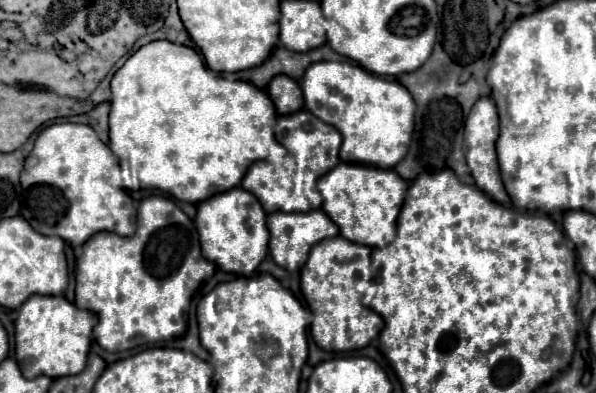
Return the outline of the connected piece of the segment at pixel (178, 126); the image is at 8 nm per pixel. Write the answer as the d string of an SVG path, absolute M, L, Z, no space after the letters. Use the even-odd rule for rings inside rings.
M152 41L152 43L148 43L148 45L144 45L144 47L140 47L116 73L114 73L114 77L112 77L112 101L110 101L111 110L109 113L108 123L109 123L109 140L104 143L108 145L110 150L112 151L112 155L116 156L116 161L118 161L118 171L112 171L110 173L110 185L112 187L120 187L120 189L124 189L128 195L130 195L130 199L134 201L134 207L136 207L136 216L137 216L137 208L141 200L151 196L152 194L162 194L162 196L168 197L174 201L178 199L178 201L186 201L186 203L200 203L200 201L204 201L204 199L208 199L208 197L212 197L212 195L216 195L216 193L222 193L222 191L228 191L228 189L234 189L234 187L238 187L240 185L240 181L242 181L242 177L244 177L244 173L248 171L248 167L254 163L254 161L260 161L260 159L266 159L268 157L268 145L270 145L270 141L274 141L274 123L276 123L276 109L274 109L274 105L272 105L272 101L270 101L270 97L268 97L268 93L266 91L262 91L262 89L258 89L258 87L254 87L252 83L246 83L246 81L228 81L228 79L224 79L224 77L220 77L218 73L214 73L214 71L210 71L206 65L204 65L204 61L202 61L202 57L194 51L194 49L190 49L190 47L184 47L184 45L176 45L176 43L170 43L170 41Z

